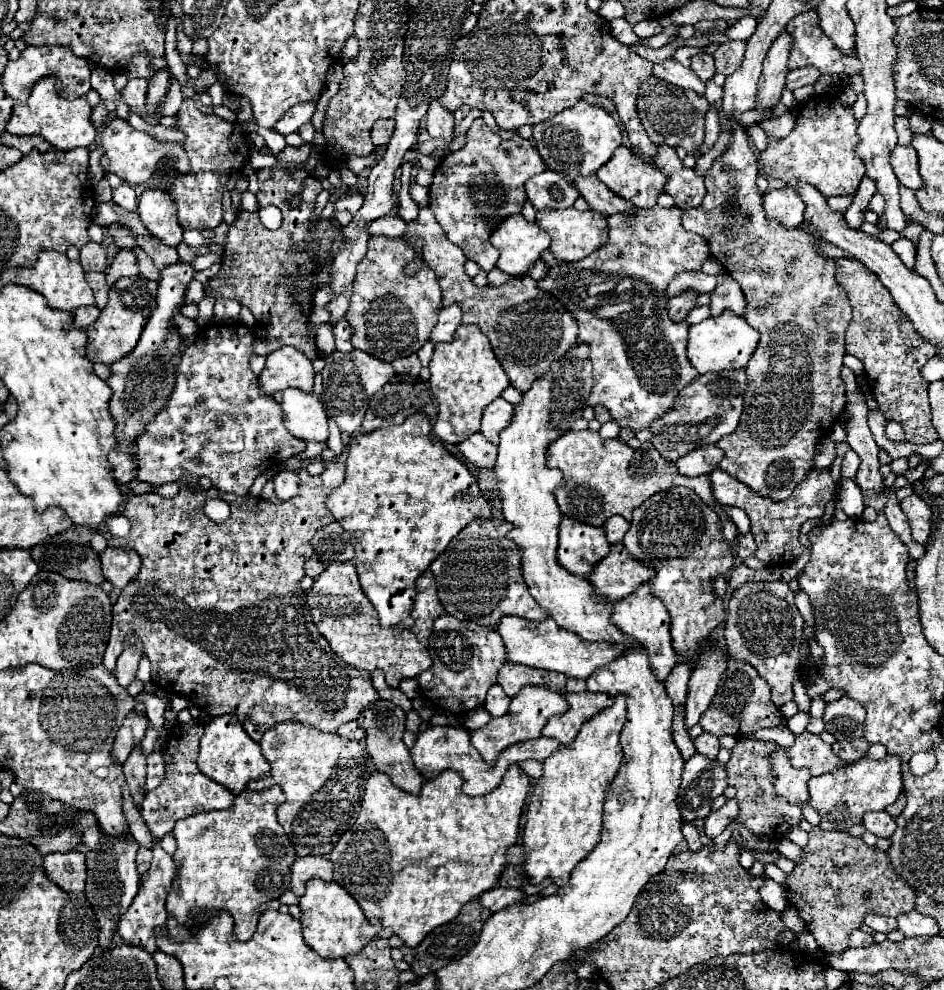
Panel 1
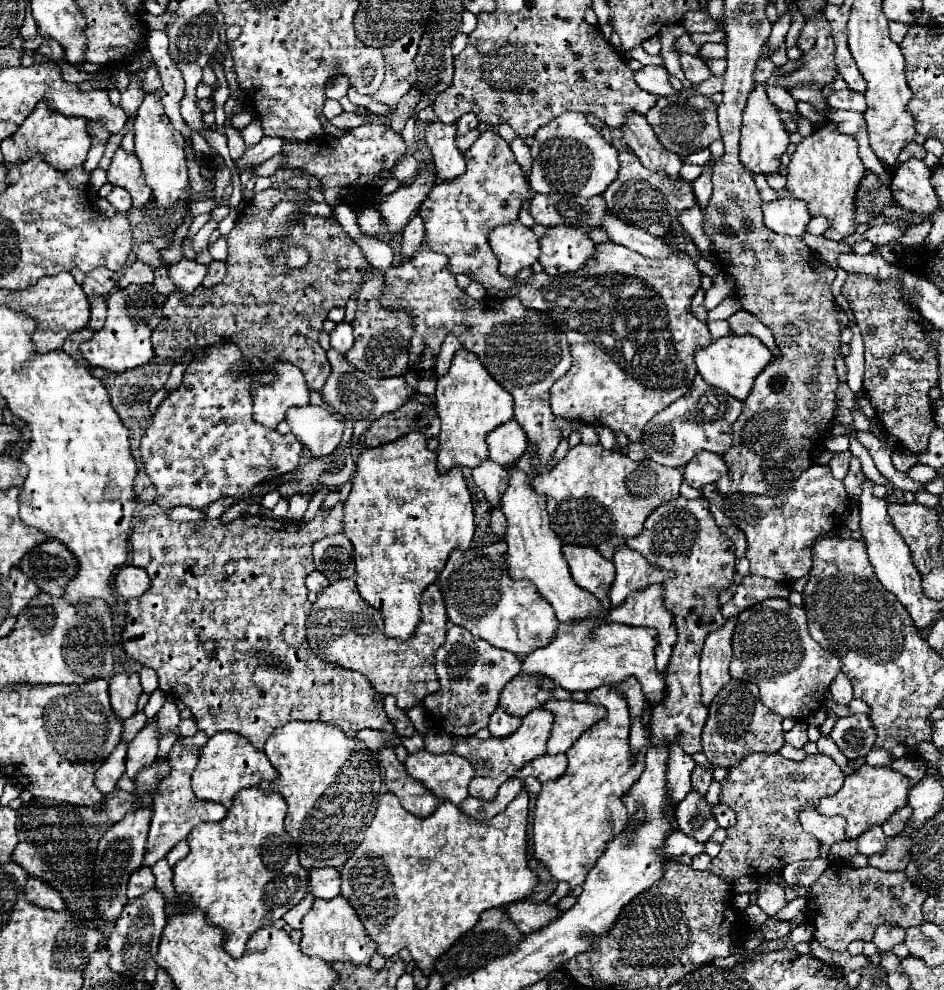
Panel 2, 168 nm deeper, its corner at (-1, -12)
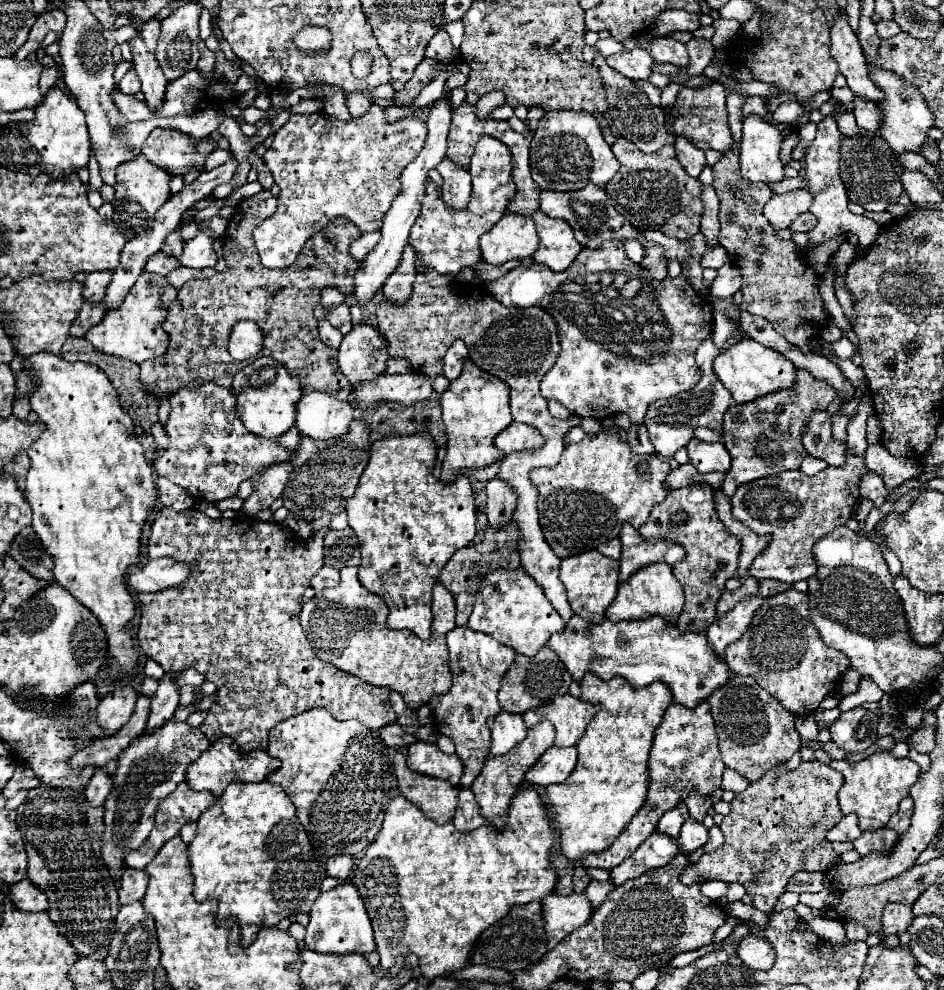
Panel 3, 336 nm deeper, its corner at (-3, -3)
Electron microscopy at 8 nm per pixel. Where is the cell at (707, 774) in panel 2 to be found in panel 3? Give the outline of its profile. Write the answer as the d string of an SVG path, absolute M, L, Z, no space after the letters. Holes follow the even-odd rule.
M690 789L690 791L688 791L686 803L688 803L688 811L690 811L690 815L692 815L696 821L702 821L704 815L708 813L708 809L712 807L710 797L708 797L708 795L700 795L696 789Z

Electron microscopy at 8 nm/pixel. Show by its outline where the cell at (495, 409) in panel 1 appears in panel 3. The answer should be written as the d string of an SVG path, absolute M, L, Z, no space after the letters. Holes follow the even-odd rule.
M510 423L504 431L500 431L494 439L494 445L504 451L504 455L516 453L516 451L526 451L526 449L538 449L542 447L544 437L540 431L536 431L532 425L524 423Z

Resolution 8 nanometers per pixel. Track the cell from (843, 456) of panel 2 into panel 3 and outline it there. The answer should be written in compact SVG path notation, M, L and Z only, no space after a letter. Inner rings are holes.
M826 411L814 413L810 423L806 425L802 443L810 455L828 461L828 465L840 467L846 463L846 447L832 439L832 421Z

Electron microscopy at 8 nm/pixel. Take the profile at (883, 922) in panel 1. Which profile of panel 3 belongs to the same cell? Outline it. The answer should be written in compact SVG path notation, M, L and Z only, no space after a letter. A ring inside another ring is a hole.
M892 903L882 913L882 933L902 935L912 925L912 909L902 903Z

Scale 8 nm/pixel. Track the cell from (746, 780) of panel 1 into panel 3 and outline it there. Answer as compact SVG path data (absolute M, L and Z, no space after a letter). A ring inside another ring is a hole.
M816 759L800 763L792 771L786 769L786 763L772 765L758 781L750 783L742 793L736 793L732 813L720 823L726 837L724 845L692 863L682 875L684 883L696 881L696 877L726 883L738 881L754 895L754 907L770 913L794 873L826 871L838 859L832 843L826 839L826 831L842 817L836 797L842 785L844 775Z

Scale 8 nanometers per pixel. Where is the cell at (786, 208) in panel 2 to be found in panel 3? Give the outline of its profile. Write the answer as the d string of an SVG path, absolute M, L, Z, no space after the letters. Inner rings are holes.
M794 189L782 195L772 195L764 205L764 217L776 229L788 229L790 223L806 213L812 205L812 195L806 189Z

